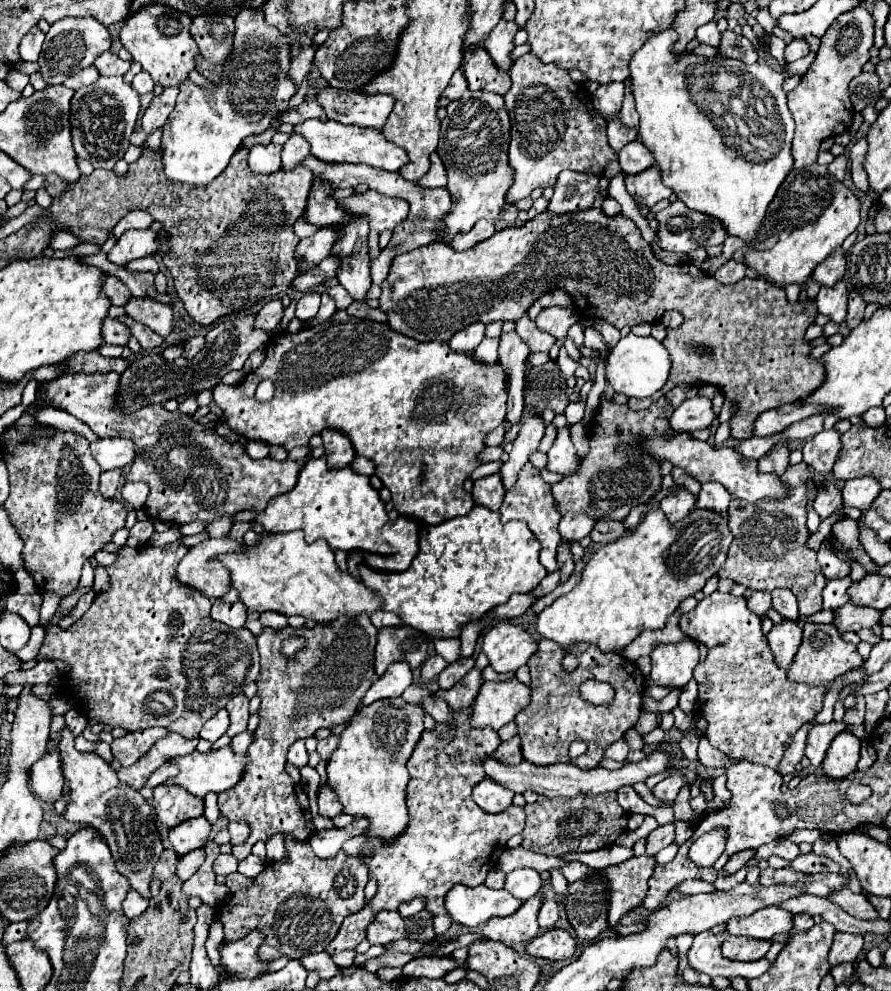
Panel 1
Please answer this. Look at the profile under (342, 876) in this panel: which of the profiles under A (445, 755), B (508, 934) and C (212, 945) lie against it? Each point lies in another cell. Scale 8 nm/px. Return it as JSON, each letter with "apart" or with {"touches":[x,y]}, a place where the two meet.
{"A":{"touches":[359,858]},"B":"apart","C":{"touches":[221,926]}}

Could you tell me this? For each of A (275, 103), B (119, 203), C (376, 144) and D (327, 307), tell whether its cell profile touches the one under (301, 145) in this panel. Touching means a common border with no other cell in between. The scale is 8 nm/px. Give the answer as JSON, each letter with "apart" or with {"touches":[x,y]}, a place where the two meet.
{"A":"apart","B":{"touches":[290,169]},"C":{"touches":[305,140]},"D":"apart"}

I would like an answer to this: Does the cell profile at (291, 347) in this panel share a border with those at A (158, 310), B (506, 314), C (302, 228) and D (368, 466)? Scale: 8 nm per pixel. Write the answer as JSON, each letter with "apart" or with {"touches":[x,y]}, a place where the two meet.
{"A":"apart","B":{"touches":[411,337]},"C":"apart","D":{"touches":[369,459]}}

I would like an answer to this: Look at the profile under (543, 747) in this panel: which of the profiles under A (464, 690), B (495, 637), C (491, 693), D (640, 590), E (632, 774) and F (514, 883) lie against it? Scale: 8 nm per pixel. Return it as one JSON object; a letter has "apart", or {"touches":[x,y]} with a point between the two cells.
{"A":"apart","B":{"touches":[534,652]},"C":{"touches":[528,702]},"D":{"touches":[577,641]},"E":{"touches":[545,765]},"F":"apart"}

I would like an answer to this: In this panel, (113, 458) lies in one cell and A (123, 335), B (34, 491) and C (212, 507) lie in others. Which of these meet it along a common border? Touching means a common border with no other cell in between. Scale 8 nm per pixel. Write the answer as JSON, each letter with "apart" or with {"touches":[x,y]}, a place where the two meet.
{"A":"apart","B":{"touches":[94,458]},"C":{"touches":[125,437]}}

